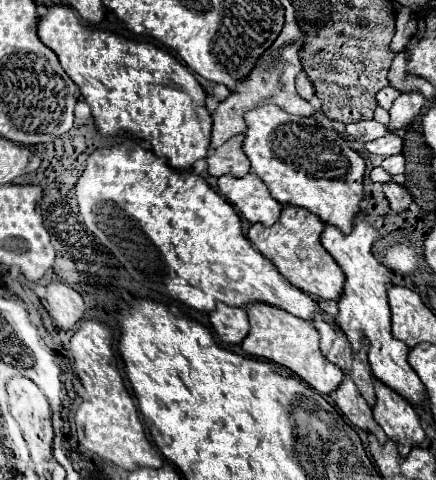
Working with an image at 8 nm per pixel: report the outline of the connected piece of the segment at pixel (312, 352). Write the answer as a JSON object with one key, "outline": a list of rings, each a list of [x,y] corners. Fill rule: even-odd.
{"outline":[[[248,302],[246,314],[250,320],[250,332],[242,342],[244,352],[260,356],[260,358],[268,358],[276,364],[290,368],[298,378],[302,378],[320,394],[330,394],[342,382],[344,372],[340,372],[340,368],[324,360],[324,354],[318,348],[320,336],[310,322],[300,320],[298,316],[292,316],[290,312],[284,312],[282,308],[276,308],[264,302]]]}

